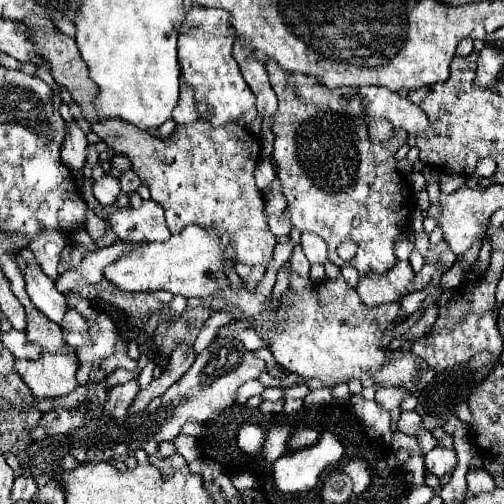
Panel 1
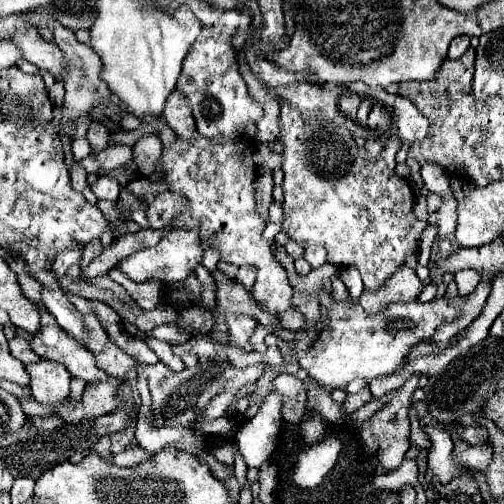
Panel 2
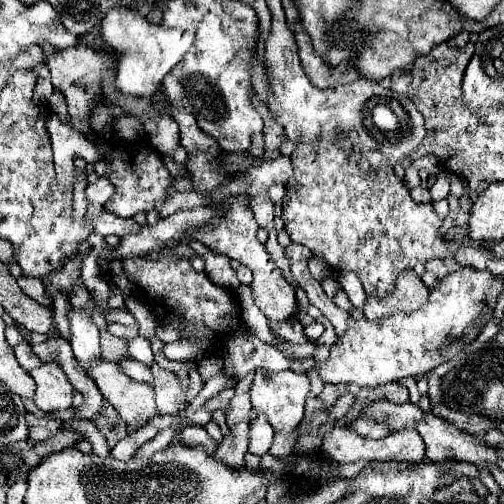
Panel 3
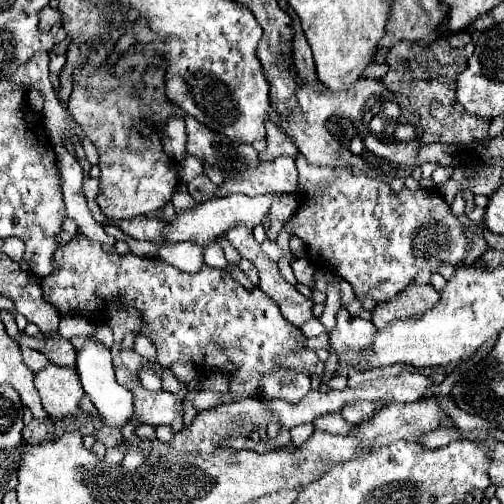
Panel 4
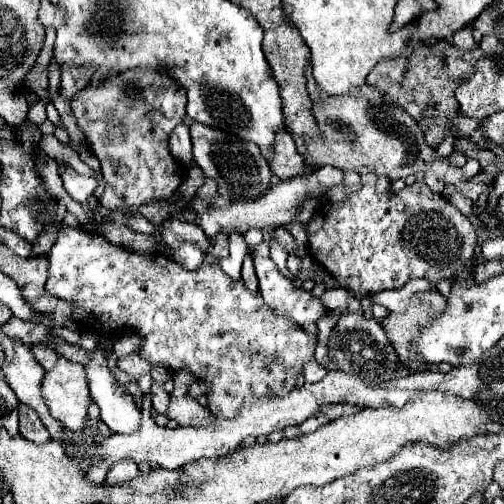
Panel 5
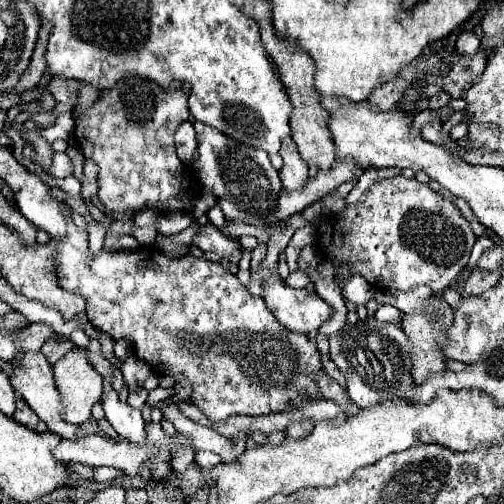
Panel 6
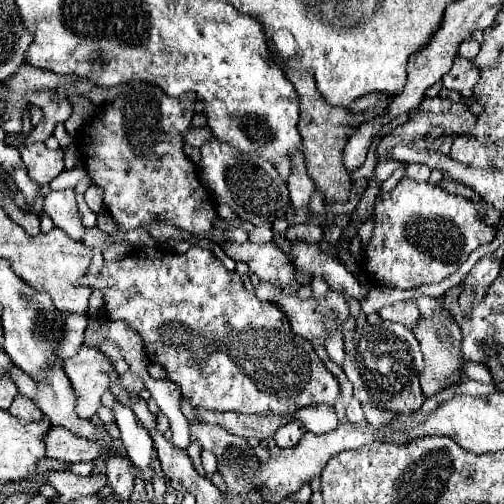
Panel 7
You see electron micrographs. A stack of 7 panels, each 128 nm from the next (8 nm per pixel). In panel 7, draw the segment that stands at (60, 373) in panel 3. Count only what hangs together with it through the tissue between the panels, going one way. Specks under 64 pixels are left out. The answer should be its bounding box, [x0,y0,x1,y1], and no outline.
[62,346,112,420]

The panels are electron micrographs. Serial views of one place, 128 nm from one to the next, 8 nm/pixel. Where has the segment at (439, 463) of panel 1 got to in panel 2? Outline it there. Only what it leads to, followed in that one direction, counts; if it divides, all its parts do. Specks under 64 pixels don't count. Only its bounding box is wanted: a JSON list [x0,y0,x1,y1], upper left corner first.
[409,407,492,470]

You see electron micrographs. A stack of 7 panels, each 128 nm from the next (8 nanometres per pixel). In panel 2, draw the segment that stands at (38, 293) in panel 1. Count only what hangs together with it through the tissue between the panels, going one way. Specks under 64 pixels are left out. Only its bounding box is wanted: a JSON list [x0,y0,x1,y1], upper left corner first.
[42,288,86,344]

